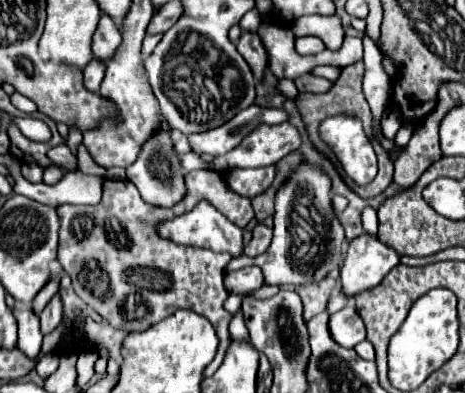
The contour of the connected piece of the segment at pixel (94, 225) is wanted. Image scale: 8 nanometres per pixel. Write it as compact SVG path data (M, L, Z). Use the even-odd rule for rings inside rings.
M191 171L185 181L189 193L173 209L151 207L141 199L131 181L105 181L103 203L97 207L59 205L57 215L61 219L61 229L57 259L73 279L75 293L115 329L129 333L147 331L151 325L173 315L177 309L189 309L209 319L219 337L219 349L213 359L213 367L205 369L205 377L211 377L219 369L231 343L229 321L233 315L223 309L223 303L229 297L223 285L223 275L231 255L175 245L173 241L159 237L155 227L159 221L177 217L177 213L189 213L203 199L217 207L217 211L221 211L233 223L249 223L255 213L249 207L251 199L233 193L219 171ZM129 295L131 317L125 317L125 301Z

